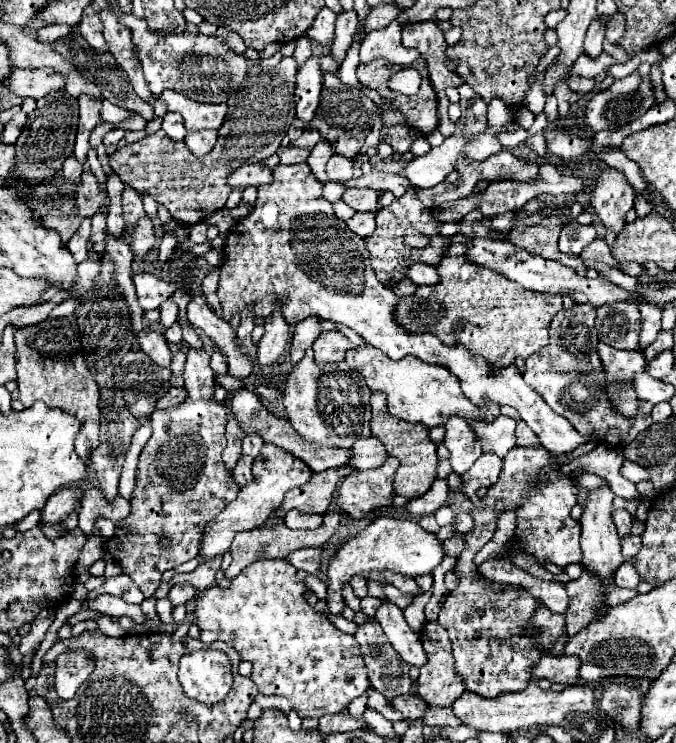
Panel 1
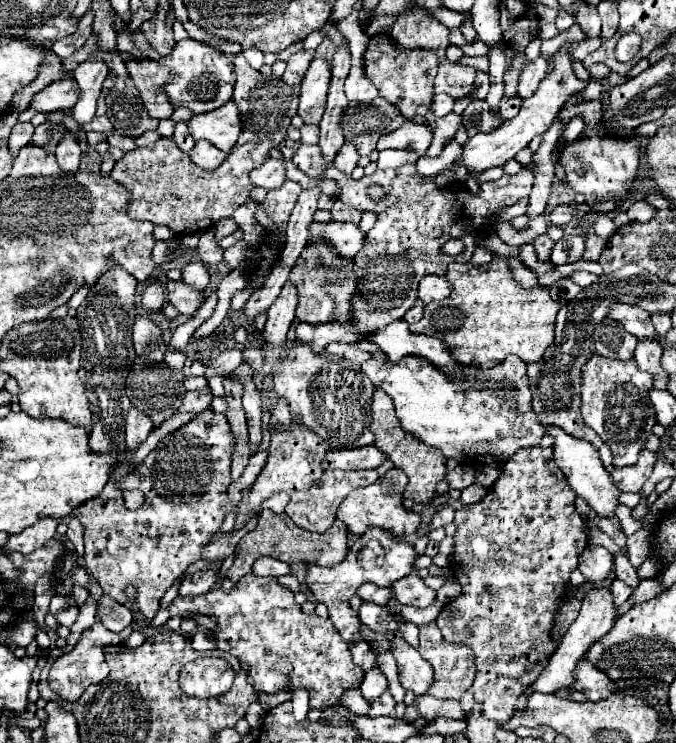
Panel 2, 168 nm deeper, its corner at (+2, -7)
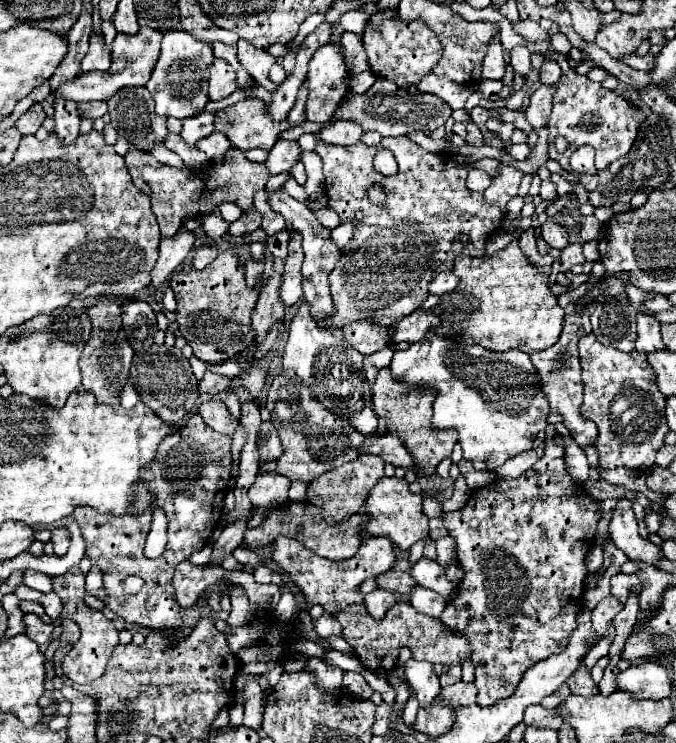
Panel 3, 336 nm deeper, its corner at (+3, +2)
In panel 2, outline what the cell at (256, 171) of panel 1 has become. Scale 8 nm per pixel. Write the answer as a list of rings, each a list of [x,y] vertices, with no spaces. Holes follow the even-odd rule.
[[[268,158],[266,164],[262,164],[260,168],[254,168],[254,172],[250,172],[250,180],[252,180],[254,186],[262,186],[266,190],[280,188],[282,182],[286,180],[284,160]]]

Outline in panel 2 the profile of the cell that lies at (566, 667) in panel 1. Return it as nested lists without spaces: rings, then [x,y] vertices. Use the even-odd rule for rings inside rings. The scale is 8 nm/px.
[[[582,660],[578,664],[578,672],[576,672],[576,682],[572,686],[578,692],[584,692],[592,702],[598,700],[606,700],[612,694],[616,694],[620,688],[620,684],[616,680],[610,680],[606,676],[606,672],[600,672],[592,662]]]

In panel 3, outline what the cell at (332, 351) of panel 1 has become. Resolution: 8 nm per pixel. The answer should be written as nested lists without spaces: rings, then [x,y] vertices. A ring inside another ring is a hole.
[[[357,321],[357,323],[345,325],[343,327],[343,337],[361,355],[377,353],[377,351],[385,349],[391,343],[389,329],[379,327],[375,323],[365,323],[365,321]]]

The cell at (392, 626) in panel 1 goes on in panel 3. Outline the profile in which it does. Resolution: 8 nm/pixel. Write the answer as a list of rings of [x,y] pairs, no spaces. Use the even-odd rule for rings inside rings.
[[[411,657],[405,663],[405,679],[409,687],[415,691],[421,707],[429,707],[433,699],[439,695],[439,677],[429,661],[417,661]]]

